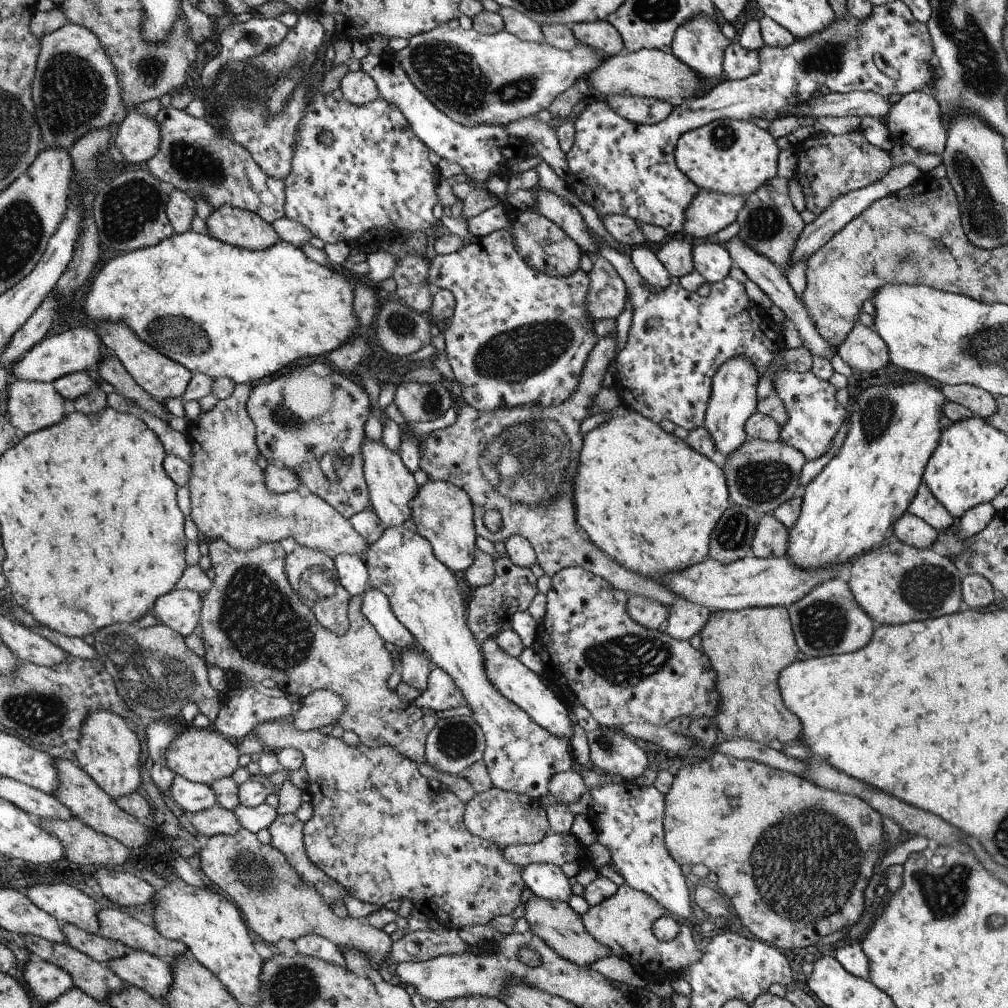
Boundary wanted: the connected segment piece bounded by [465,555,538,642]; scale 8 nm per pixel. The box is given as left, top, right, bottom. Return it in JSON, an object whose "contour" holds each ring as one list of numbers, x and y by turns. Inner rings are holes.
{"contour":[[510,557,495,560,495,577,491,583,476,587,466,606,465,621,473,637,481,642,510,626,511,616,518,611,526,611,537,594,536,576,529,568,515,565]]}

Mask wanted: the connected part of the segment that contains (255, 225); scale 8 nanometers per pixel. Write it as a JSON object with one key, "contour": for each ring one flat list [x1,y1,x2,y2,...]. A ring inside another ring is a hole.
{"contour":[[232,205,218,207,206,223,208,235,243,249,262,250,280,239,272,225,256,213]]}

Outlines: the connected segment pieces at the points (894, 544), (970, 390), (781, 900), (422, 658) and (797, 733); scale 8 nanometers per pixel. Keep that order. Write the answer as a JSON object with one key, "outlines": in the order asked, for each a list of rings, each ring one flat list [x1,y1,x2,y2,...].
{"outlines":[[[893,538,856,557,850,568,849,587,858,604,879,625,901,625,958,612,964,606,962,574,936,549,919,549]],[[942,385,946,400,960,404,972,412,973,417,988,419,996,411,995,397,973,385]],[[714,748,709,753,699,762,681,766,674,777,670,790,665,794,663,829,665,845,670,856,680,866,688,864,692,867,695,864,704,864,710,872,714,872,718,876,717,885,731,899,742,924,760,941,774,945,776,949,814,949,822,936,838,932,843,928,850,928,855,922,858,922,863,915,864,890,874,874,874,866,878,865,880,858,888,848,884,845,883,816,859,796,818,786,808,778,776,770,767,764,726,756]],[[416,646,401,653,403,656,400,670,402,670,403,681,420,692,426,691,429,672,433,668,430,658]],[[746,607,735,611,714,611,699,630,702,650,710,659,717,674,719,705,712,718,721,738,745,738,768,745,771,740,789,744,801,736,800,719,786,708,779,691,778,677,781,670,800,657,787,607]]]}

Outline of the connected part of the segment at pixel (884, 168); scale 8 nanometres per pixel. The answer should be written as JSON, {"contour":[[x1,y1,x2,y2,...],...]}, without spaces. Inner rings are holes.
{"contour":[[859,130,843,135,813,134,800,143,794,142,794,147,799,160,795,178,804,193,807,210,816,216,842,195,878,182,893,167,890,152,868,143]]}

